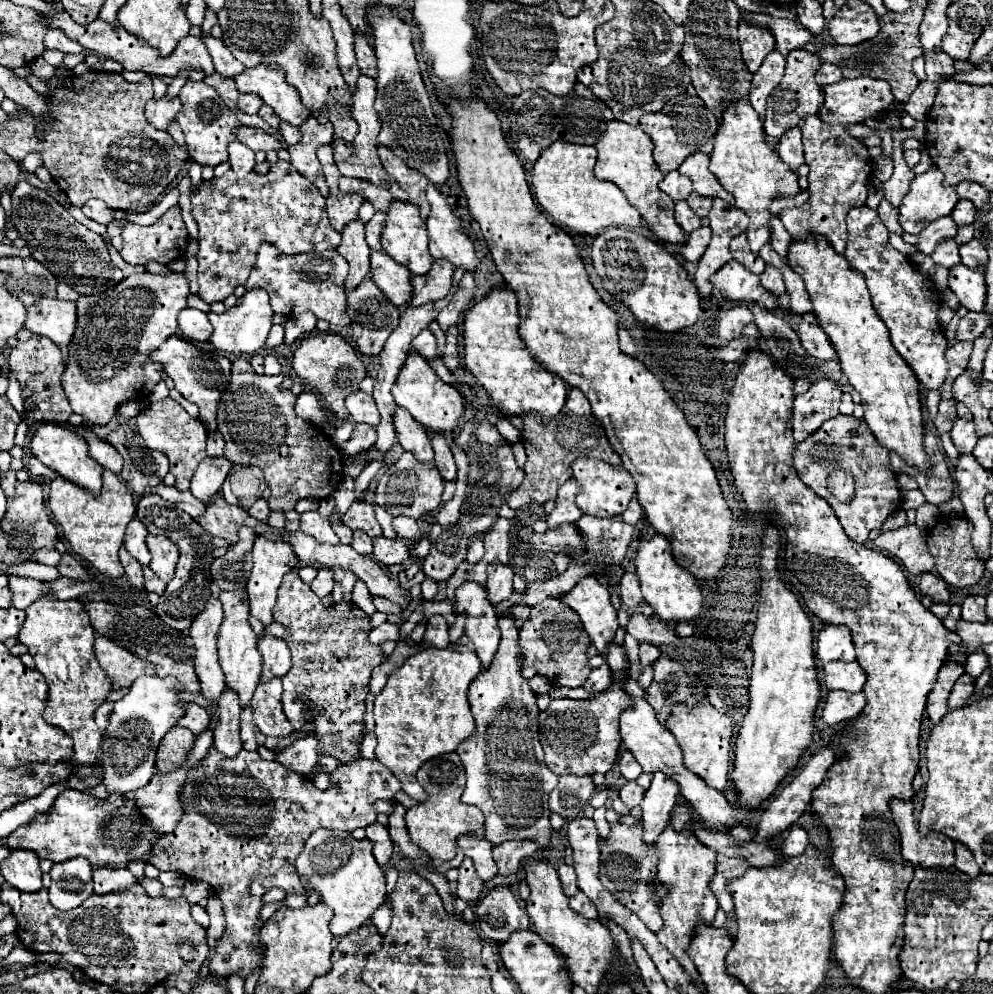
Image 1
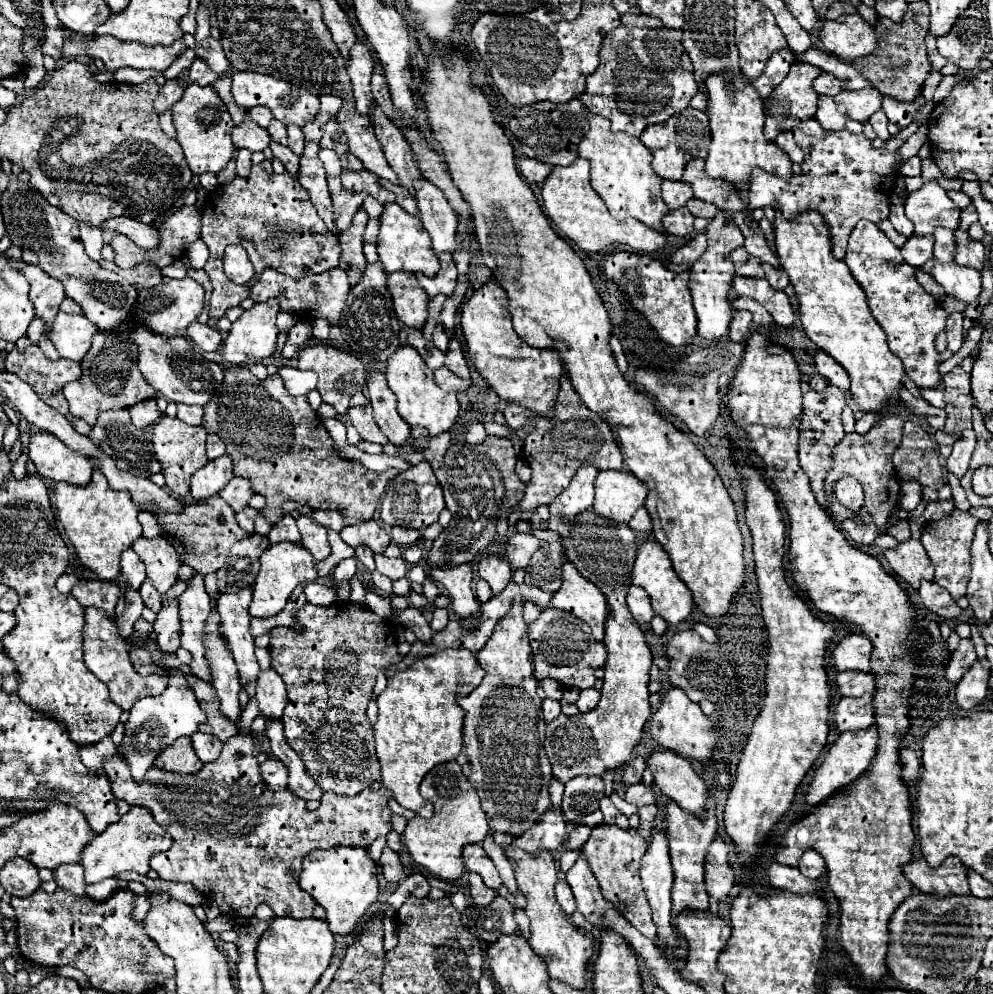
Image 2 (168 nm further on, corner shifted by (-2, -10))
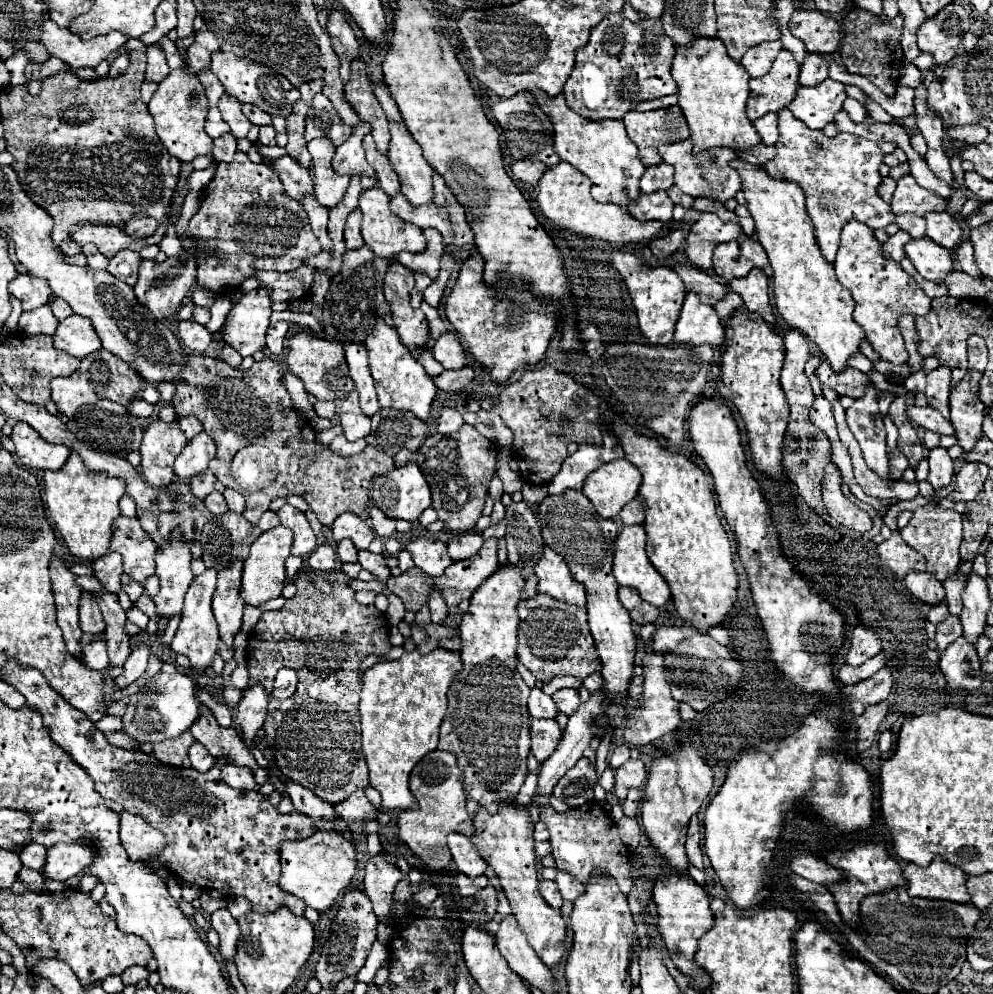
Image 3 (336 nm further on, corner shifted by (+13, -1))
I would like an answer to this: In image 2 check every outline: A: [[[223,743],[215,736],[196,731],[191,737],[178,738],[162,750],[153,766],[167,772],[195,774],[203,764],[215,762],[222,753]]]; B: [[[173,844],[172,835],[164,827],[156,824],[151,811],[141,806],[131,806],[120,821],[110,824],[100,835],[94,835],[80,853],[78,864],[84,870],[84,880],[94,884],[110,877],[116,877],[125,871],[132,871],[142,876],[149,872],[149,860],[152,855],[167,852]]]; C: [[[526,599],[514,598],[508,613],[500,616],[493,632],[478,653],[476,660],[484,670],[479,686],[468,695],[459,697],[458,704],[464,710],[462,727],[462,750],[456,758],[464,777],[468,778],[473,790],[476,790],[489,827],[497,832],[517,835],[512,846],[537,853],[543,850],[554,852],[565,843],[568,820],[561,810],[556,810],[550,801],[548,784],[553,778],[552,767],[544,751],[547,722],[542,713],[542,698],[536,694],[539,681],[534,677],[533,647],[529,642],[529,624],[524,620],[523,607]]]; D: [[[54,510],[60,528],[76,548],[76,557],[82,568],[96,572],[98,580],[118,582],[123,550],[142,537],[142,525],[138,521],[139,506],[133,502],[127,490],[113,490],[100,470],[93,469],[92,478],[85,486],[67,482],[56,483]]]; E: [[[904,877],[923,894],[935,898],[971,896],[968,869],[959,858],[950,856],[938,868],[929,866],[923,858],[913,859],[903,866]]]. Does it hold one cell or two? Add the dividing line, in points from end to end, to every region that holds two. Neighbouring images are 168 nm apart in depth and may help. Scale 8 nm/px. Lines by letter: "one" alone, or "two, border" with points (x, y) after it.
A: two, border (191, 737), (194, 753), (203, 763)
B: one
C: two, border (551, 804), (530, 828), (518, 836)
D: one
E: one

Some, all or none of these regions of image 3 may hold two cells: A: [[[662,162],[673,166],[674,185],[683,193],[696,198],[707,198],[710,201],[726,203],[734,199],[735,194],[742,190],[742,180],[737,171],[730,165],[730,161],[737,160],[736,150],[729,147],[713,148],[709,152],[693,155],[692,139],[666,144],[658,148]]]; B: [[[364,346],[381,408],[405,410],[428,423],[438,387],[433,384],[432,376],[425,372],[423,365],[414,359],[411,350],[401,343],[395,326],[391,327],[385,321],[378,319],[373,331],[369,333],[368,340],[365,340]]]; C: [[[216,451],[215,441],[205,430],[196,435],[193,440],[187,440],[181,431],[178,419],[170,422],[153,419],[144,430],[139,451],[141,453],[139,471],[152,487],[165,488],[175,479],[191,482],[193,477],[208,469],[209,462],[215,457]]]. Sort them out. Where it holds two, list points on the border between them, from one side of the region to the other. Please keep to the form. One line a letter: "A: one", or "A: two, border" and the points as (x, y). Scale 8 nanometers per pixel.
A: one
B: one
C: two, border (188, 440), (186, 445), (176, 455), (172, 464), (173, 473), (176, 478)

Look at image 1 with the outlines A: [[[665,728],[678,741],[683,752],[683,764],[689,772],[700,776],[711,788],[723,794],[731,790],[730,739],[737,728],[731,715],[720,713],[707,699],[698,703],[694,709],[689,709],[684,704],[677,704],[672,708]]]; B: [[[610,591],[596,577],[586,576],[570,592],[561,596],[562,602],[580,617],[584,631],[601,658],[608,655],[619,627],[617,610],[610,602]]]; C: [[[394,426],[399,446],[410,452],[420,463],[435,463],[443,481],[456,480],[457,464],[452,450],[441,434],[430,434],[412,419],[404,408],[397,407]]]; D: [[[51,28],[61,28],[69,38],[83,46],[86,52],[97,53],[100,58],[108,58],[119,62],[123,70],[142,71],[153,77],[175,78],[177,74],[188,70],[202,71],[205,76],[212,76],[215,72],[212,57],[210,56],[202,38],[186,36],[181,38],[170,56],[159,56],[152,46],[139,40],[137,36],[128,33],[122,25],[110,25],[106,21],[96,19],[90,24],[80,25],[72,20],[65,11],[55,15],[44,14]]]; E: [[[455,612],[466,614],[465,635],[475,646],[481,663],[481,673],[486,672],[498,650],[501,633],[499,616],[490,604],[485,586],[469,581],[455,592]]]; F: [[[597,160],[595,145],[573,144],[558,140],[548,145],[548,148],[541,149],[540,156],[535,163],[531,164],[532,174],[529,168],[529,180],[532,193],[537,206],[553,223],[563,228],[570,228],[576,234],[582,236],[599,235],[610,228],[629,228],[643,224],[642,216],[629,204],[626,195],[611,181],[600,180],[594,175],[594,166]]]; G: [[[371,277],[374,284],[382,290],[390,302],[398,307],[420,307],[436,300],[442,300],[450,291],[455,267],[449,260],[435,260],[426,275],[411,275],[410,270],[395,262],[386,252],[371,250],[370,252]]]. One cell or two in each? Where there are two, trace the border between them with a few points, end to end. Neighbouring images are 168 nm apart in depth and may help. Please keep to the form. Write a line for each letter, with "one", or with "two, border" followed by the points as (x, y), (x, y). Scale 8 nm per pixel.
A: one
B: one
C: two, border (430, 434), (432, 448), (435, 462)
D: one
E: one
F: one
G: two, border (411, 275), (411, 290), (409, 304)

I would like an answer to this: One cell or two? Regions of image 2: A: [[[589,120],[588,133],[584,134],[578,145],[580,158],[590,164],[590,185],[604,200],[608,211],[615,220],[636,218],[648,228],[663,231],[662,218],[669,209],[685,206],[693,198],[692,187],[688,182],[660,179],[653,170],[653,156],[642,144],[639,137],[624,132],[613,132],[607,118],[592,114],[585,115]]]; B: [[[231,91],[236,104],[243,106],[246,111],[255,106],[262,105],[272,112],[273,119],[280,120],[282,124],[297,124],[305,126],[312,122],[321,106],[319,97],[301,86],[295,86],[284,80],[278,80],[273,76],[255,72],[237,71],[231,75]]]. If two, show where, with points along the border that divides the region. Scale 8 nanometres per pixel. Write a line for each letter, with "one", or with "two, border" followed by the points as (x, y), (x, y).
A: two, border (663, 180), (660, 184), (660, 195), (663, 202), (669, 208)
B: one

